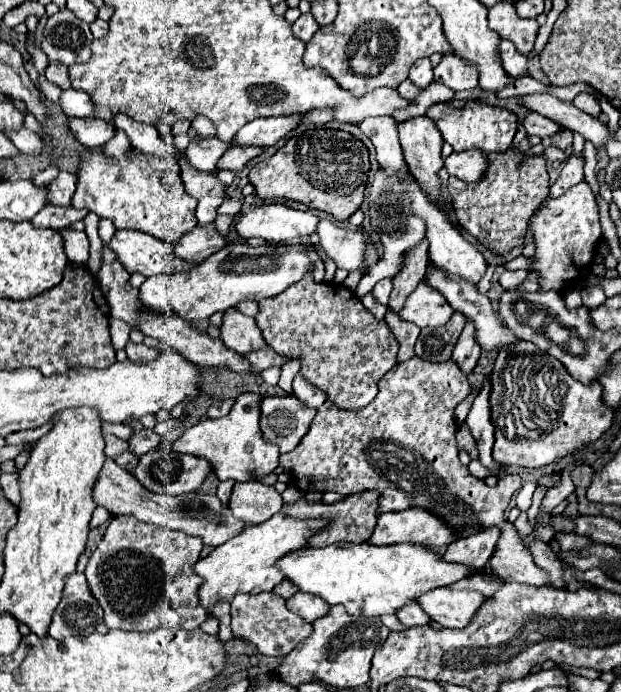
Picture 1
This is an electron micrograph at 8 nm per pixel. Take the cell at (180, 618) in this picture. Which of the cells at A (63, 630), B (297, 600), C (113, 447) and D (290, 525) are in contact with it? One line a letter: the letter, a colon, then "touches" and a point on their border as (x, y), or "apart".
A: touches (93, 596)
B: apart
C: apart
D: touches (199, 587)

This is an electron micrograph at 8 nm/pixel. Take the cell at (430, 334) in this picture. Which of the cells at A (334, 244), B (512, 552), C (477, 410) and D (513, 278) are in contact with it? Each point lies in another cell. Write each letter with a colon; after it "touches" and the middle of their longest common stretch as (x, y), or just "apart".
A: apart
B: touches (429, 362)
C: apart
D: apart

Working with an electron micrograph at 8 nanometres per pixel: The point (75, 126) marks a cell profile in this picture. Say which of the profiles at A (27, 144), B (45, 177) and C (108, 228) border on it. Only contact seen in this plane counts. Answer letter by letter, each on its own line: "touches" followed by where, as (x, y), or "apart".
A: apart
B: apart
C: apart

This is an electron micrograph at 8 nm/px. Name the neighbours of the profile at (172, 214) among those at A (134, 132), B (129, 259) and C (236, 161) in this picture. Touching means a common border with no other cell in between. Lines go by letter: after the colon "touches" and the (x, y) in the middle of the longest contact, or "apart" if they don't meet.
A: touches (146, 152)
B: touches (147, 233)
C: apart

